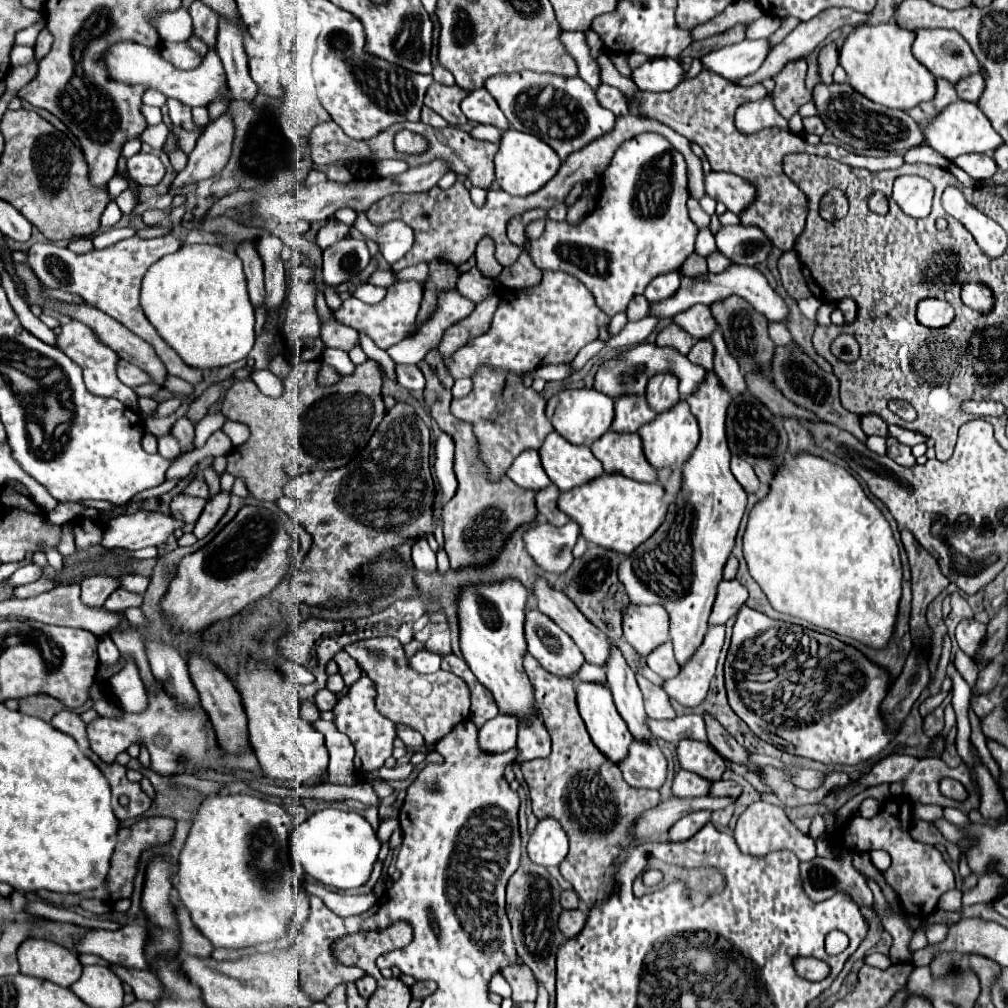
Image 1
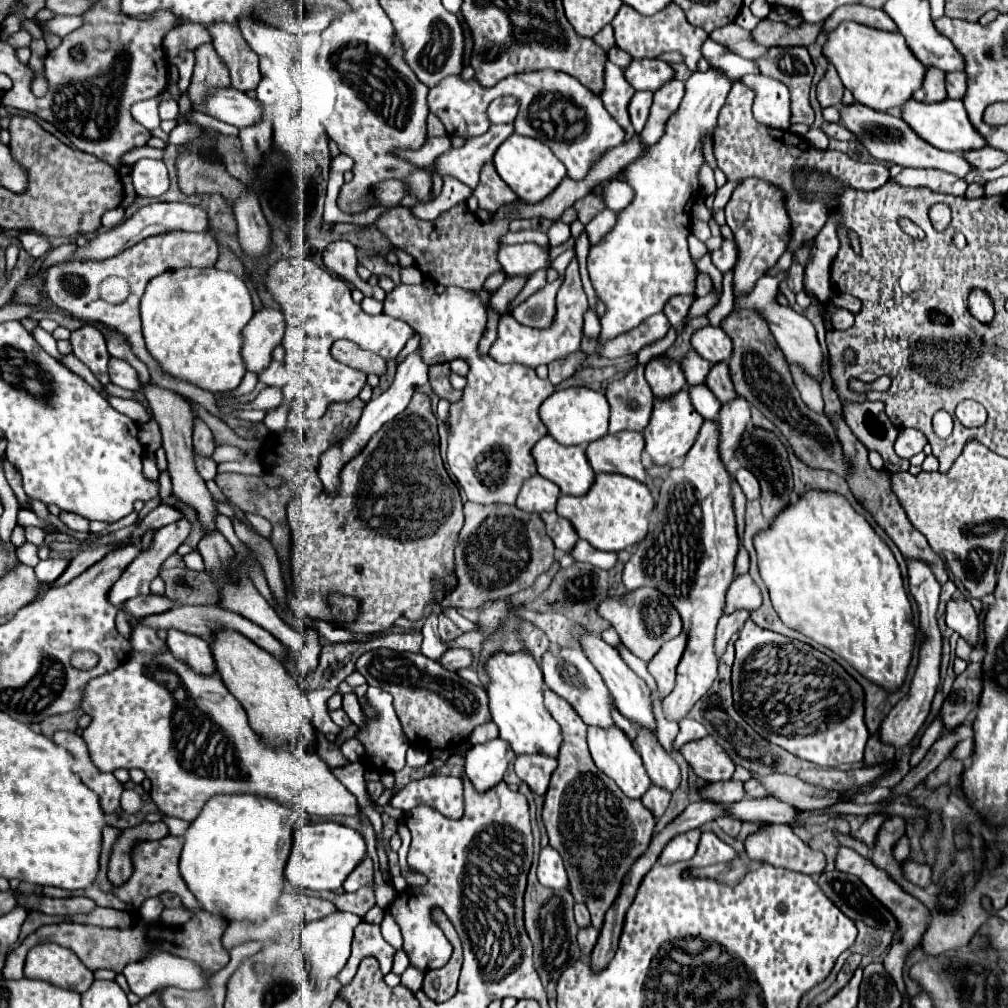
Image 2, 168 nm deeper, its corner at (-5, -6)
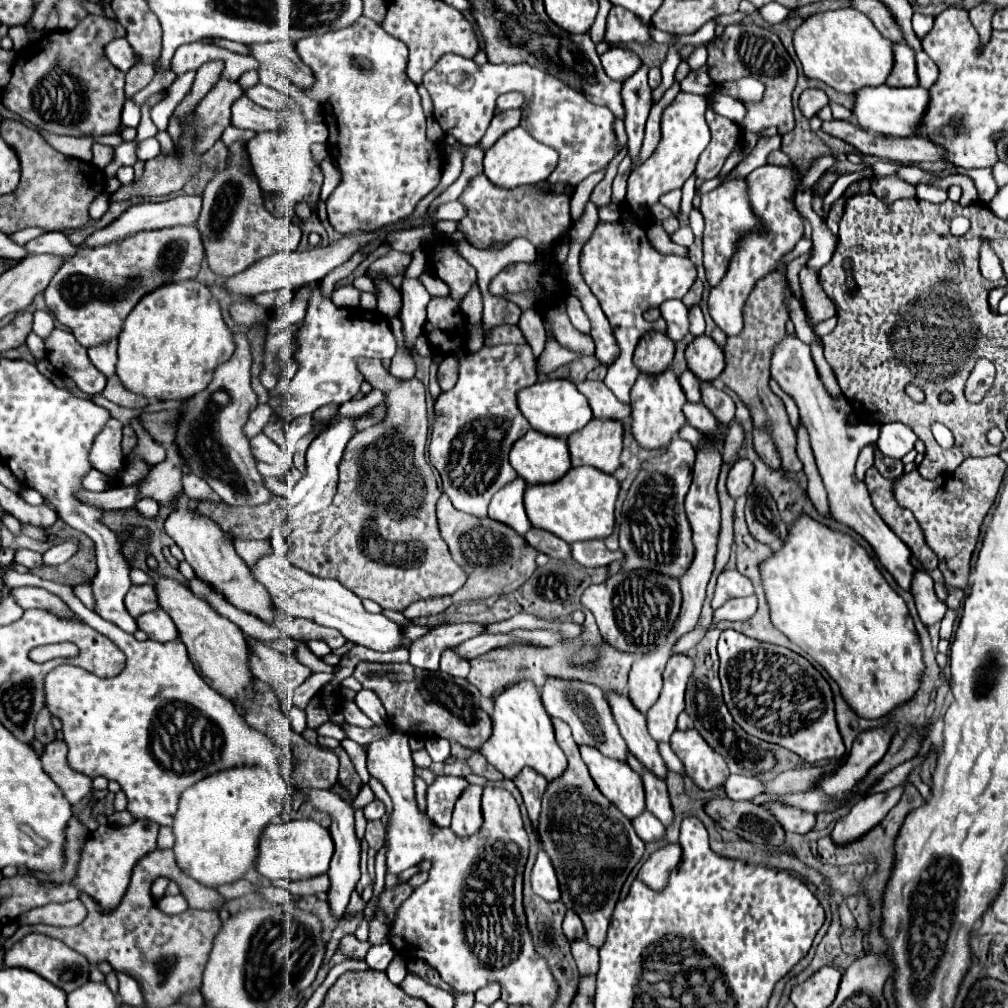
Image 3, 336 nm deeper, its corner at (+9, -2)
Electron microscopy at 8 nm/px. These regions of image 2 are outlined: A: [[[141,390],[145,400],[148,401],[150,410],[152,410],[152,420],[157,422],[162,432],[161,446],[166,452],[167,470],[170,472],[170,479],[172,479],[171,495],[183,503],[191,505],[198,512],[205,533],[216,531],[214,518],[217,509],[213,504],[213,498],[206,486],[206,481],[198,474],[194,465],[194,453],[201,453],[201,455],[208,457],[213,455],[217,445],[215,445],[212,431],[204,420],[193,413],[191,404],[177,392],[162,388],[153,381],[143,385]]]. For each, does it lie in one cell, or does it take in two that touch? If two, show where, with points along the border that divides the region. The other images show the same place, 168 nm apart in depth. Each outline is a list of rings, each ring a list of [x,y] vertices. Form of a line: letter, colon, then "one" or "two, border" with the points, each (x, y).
A: two, border (196, 416), (192, 422), (192, 447), (194, 452)

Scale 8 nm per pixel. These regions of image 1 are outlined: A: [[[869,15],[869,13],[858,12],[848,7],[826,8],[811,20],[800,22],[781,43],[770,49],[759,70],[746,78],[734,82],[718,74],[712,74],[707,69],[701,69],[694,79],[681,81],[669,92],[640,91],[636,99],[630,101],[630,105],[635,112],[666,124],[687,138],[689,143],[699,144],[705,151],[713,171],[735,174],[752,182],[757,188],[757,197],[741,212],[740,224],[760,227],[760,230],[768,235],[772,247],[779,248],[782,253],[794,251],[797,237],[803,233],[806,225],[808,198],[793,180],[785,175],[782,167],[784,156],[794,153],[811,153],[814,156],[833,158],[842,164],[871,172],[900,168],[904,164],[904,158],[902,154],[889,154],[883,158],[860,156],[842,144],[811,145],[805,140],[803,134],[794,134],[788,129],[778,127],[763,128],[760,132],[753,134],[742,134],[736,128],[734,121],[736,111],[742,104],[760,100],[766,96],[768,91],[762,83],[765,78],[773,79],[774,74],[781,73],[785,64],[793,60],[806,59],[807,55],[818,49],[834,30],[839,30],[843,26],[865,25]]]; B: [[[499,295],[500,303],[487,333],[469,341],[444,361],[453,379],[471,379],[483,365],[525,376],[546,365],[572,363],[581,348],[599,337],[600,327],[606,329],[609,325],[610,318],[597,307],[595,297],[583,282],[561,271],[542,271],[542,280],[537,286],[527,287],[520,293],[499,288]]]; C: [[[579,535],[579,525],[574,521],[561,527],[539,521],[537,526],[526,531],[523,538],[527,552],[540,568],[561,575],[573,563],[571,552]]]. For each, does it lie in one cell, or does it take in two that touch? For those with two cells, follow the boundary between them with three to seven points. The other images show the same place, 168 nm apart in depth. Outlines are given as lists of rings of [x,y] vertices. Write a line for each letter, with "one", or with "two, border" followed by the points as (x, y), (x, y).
A: two, border (734, 82), (740, 85), (761, 83)
B: one
C: one

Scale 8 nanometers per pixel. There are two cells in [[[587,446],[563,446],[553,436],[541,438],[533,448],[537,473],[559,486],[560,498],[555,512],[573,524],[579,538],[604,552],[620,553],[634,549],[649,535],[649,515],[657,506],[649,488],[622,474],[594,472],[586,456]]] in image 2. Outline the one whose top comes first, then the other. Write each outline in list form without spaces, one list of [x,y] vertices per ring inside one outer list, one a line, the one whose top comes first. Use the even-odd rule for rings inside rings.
[[[544,436],[533,448],[537,473],[559,486],[561,495],[588,493],[597,472],[590,466],[586,448],[584,445],[563,446],[553,436]]]
[[[596,473],[594,485],[582,496],[560,495],[555,512],[573,524],[579,538],[604,552],[634,549],[649,535],[649,515],[657,506],[649,488],[622,474]]]

